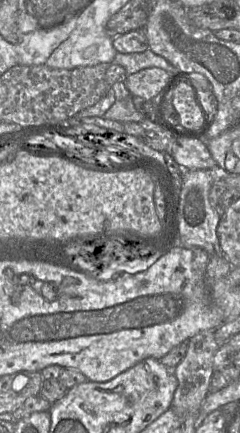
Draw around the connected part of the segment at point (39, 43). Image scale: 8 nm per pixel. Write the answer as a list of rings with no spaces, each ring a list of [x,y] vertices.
[[[78,17],[73,18],[67,23],[48,31],[41,28],[26,34],[19,31],[19,42],[16,44],[18,64],[45,64],[53,51],[70,35],[77,21]]]

